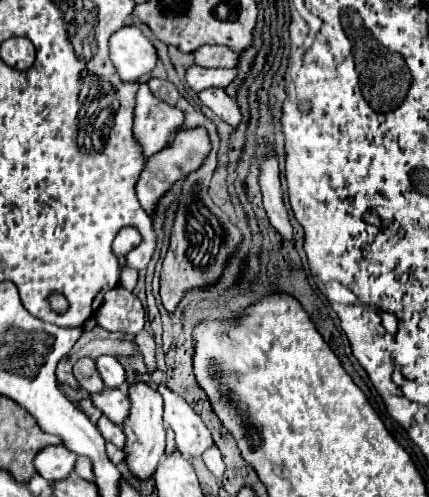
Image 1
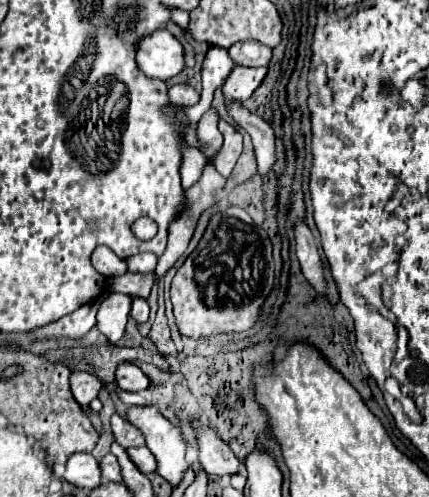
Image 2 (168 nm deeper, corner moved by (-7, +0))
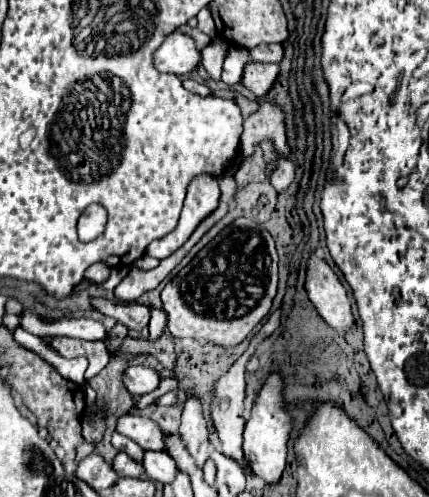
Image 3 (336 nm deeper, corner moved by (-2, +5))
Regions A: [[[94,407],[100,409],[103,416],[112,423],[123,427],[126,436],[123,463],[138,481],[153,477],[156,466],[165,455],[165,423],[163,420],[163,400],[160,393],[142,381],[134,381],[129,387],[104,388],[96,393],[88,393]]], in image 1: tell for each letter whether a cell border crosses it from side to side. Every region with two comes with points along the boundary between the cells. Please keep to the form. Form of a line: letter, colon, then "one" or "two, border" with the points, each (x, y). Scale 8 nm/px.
A: two, border (126, 387), (129, 406), (127, 415), (121, 424)

